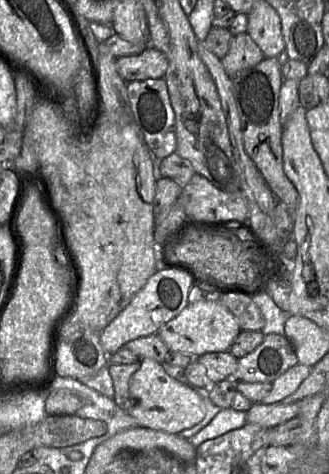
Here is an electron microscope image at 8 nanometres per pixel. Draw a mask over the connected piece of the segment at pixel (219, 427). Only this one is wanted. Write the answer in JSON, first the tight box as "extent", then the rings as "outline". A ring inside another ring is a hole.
{"extent":[187,408,247,447],"outline":[[[232,408],[221,409],[207,426],[187,440],[194,447],[198,447],[205,441],[219,437],[231,430],[241,428],[246,424],[246,416],[247,412],[244,411],[236,411]]]}

